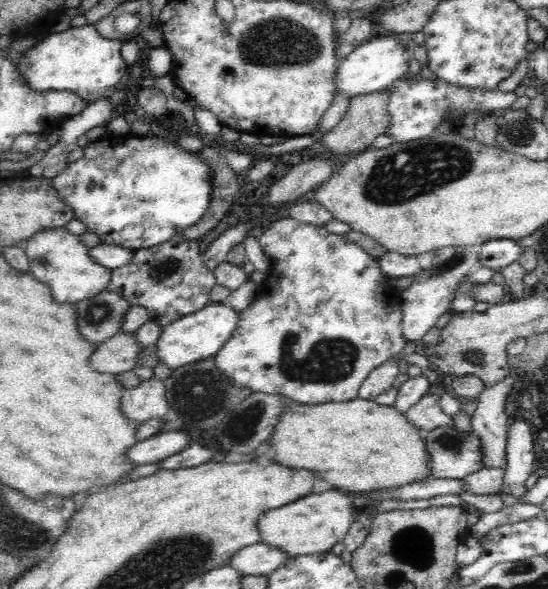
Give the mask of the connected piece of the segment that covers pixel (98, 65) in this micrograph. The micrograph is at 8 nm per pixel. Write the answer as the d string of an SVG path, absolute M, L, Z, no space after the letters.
M85 24L79 28L68 28L68 31L62 31L50 34L45 39L36 42L30 50L22 54L22 58L18 61L18 68L22 73L22 78L26 84L34 90L58 90L68 91L78 94L88 104L104 97L108 89L112 89L120 83L120 79L124 77L127 65L121 58L122 42L117 39L106 39L97 33L96 26Z

